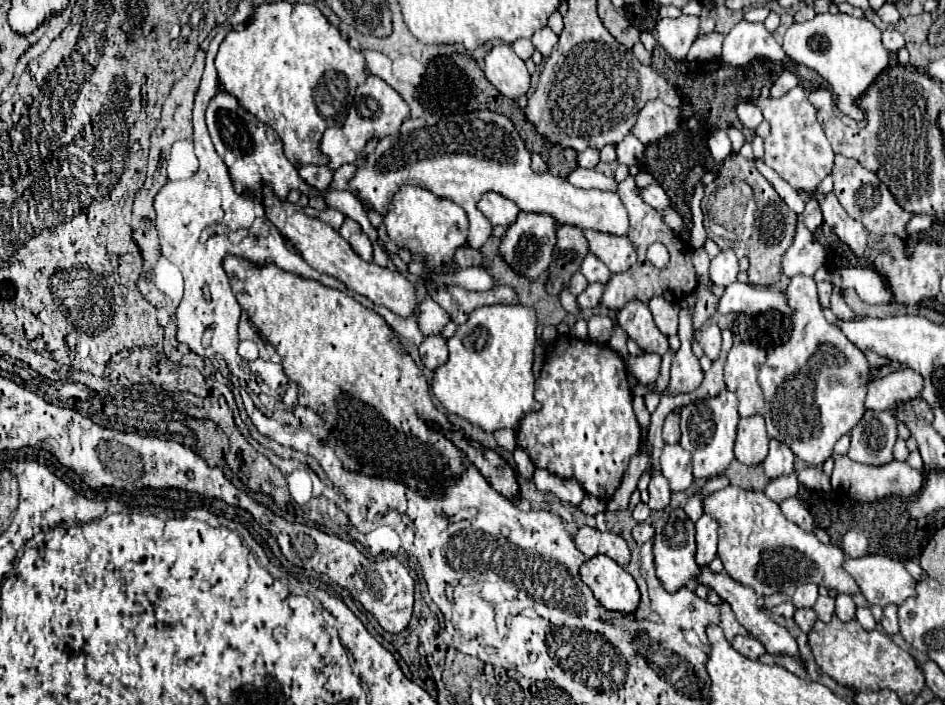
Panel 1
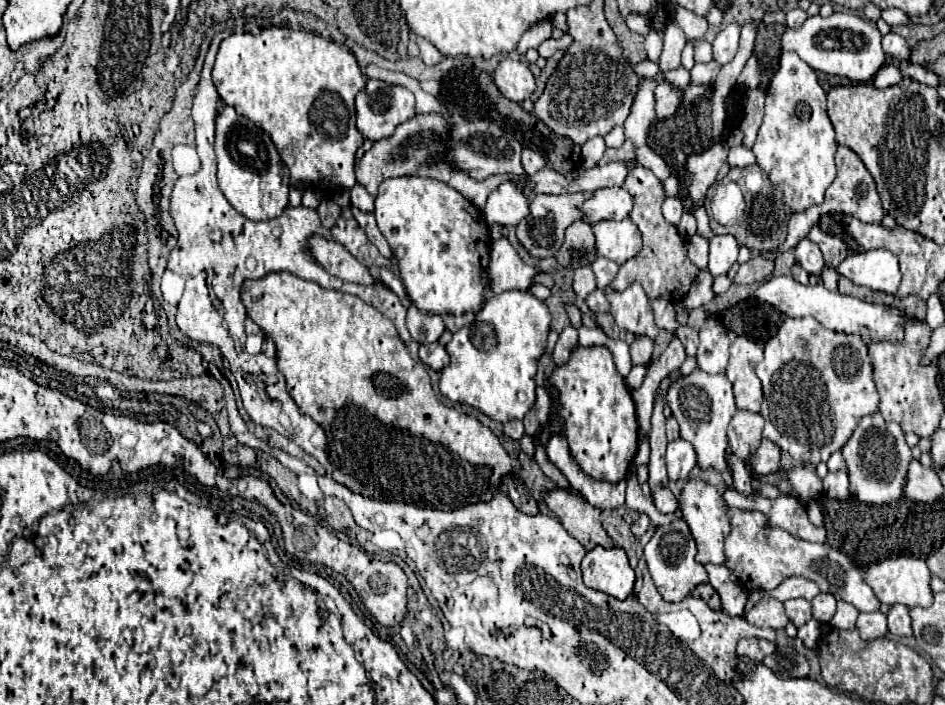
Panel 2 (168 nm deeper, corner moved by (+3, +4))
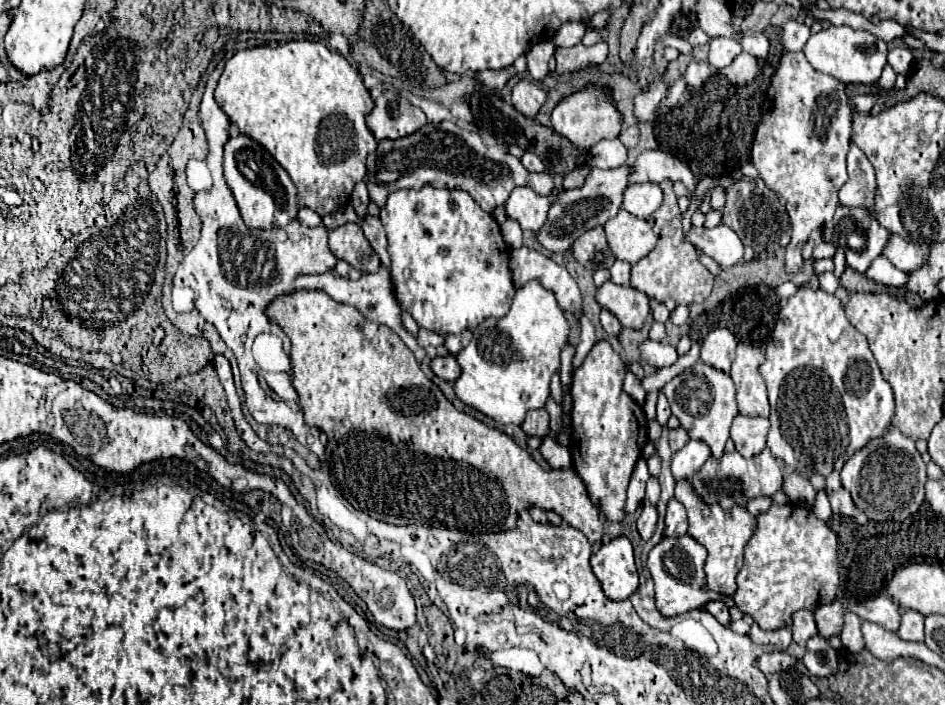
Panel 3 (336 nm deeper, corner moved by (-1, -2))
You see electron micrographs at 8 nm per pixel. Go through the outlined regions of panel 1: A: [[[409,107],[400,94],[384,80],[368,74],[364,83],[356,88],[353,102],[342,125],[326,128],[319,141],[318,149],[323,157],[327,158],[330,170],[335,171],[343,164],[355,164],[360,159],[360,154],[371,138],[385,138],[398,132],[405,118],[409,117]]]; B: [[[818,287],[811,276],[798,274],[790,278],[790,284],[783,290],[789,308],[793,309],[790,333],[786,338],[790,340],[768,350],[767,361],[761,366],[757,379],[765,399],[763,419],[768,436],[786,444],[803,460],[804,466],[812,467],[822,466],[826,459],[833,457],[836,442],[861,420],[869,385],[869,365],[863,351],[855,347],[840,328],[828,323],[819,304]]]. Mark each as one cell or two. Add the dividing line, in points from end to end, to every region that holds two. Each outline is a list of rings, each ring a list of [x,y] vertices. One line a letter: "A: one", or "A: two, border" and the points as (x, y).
A: one
B: one

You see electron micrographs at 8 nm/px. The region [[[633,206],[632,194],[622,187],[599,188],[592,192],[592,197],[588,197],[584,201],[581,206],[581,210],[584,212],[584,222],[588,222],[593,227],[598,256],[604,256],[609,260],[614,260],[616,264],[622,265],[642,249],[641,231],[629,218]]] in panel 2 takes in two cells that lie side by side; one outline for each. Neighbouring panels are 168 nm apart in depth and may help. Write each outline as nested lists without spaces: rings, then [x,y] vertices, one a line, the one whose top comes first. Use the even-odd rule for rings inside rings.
[[[622,187],[599,188],[592,192],[581,206],[584,222],[595,224],[601,220],[624,220],[632,212],[634,200],[632,194]]]
[[[629,217],[624,220],[601,220],[592,224],[598,256],[622,265],[642,249],[642,234]]]

